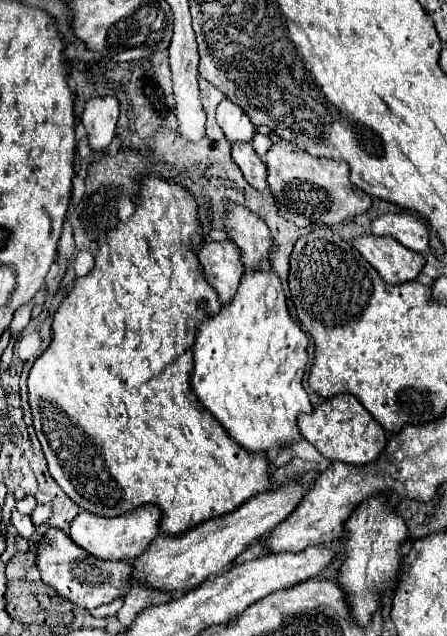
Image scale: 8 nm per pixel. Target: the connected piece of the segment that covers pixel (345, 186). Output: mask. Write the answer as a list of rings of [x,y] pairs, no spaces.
[[[280,142],[268,150],[266,166],[268,184],[280,204],[280,214],[296,220],[296,226],[334,226],[366,212],[372,204],[370,198],[350,182],[346,162],[314,158],[290,142]]]

